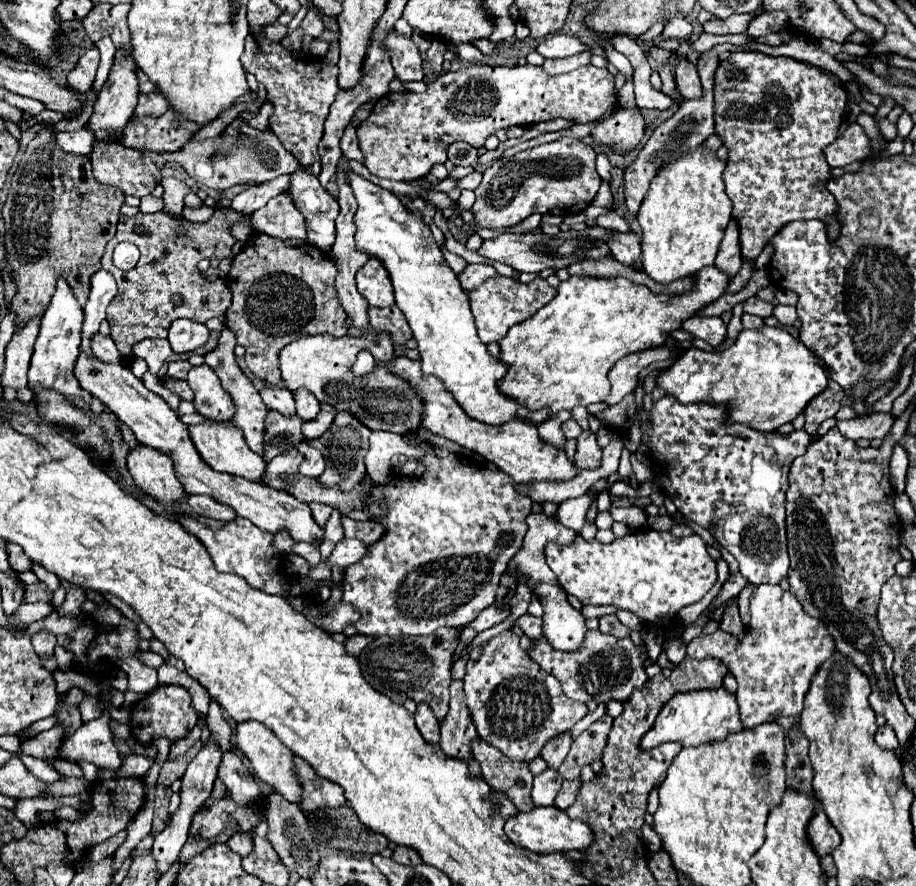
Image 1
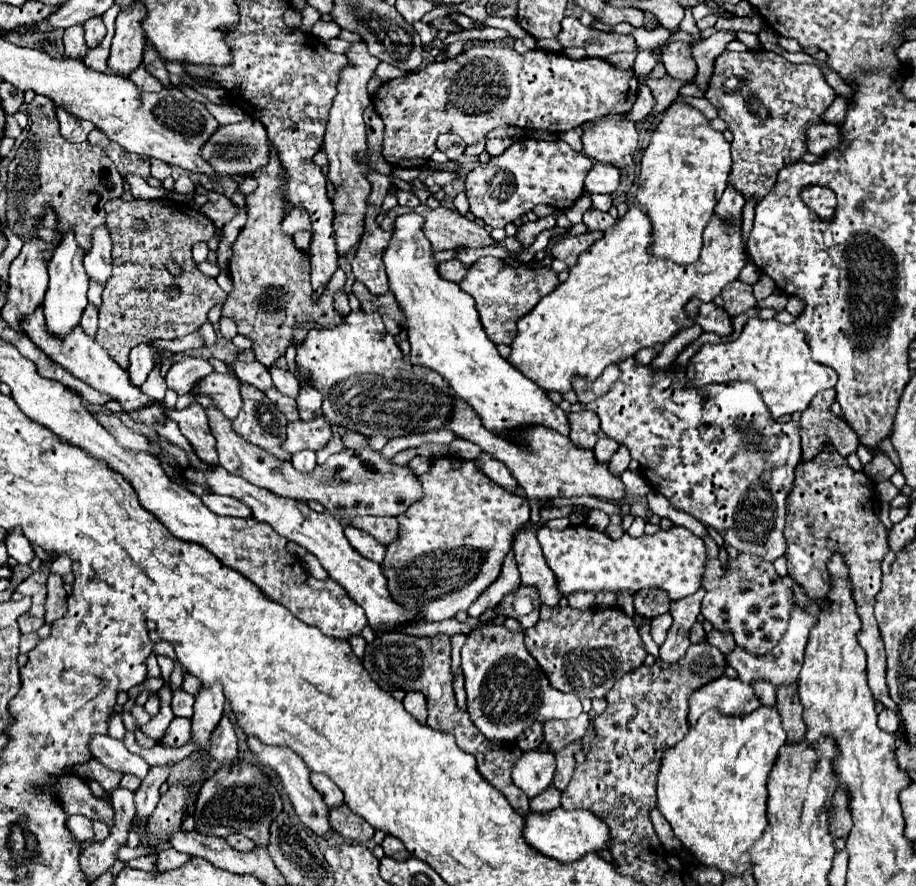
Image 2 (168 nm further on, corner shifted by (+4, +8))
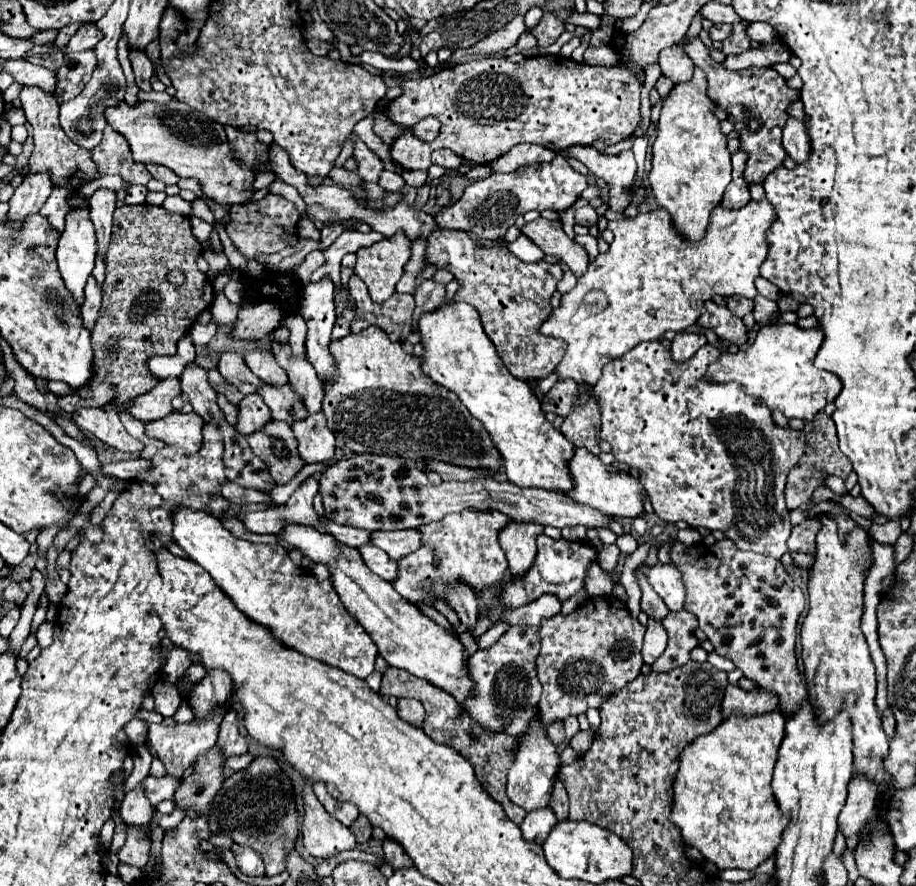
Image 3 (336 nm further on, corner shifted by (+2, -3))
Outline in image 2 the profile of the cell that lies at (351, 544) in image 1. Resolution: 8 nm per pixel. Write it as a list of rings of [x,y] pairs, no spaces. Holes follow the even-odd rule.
[[[347,526],[345,528],[345,538],[349,540],[349,544],[365,558],[381,564],[383,562],[383,556],[385,556],[385,546],[379,544],[371,534],[359,530],[359,528],[353,528],[353,526]]]

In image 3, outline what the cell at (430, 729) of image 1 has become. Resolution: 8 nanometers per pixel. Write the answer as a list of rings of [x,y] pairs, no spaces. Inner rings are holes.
[[[399,699],[397,701],[397,715],[413,727],[421,727],[425,711],[417,699]]]

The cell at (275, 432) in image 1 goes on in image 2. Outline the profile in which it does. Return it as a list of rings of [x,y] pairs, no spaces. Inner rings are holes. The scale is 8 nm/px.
[[[277,390],[267,392],[267,396],[269,396],[269,400],[287,416],[289,422],[293,422],[293,420],[299,418],[299,416],[297,416],[297,404],[295,404],[295,400],[291,400],[289,396],[283,396],[283,394],[277,392]]]

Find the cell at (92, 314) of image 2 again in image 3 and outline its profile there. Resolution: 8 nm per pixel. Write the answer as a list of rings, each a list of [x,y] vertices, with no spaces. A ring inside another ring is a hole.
[[[89,275],[87,285],[85,285],[85,301],[81,305],[81,315],[83,315],[83,323],[87,329],[93,327],[93,323],[97,321],[97,313],[101,309],[101,287],[97,285],[95,277]]]

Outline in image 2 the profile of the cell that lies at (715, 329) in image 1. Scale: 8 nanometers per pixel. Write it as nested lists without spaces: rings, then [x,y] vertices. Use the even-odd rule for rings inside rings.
[[[689,300],[685,312],[695,324],[703,328],[703,332],[715,332],[719,336],[731,334],[731,316],[723,308],[717,308],[713,302],[705,304],[701,300]]]

